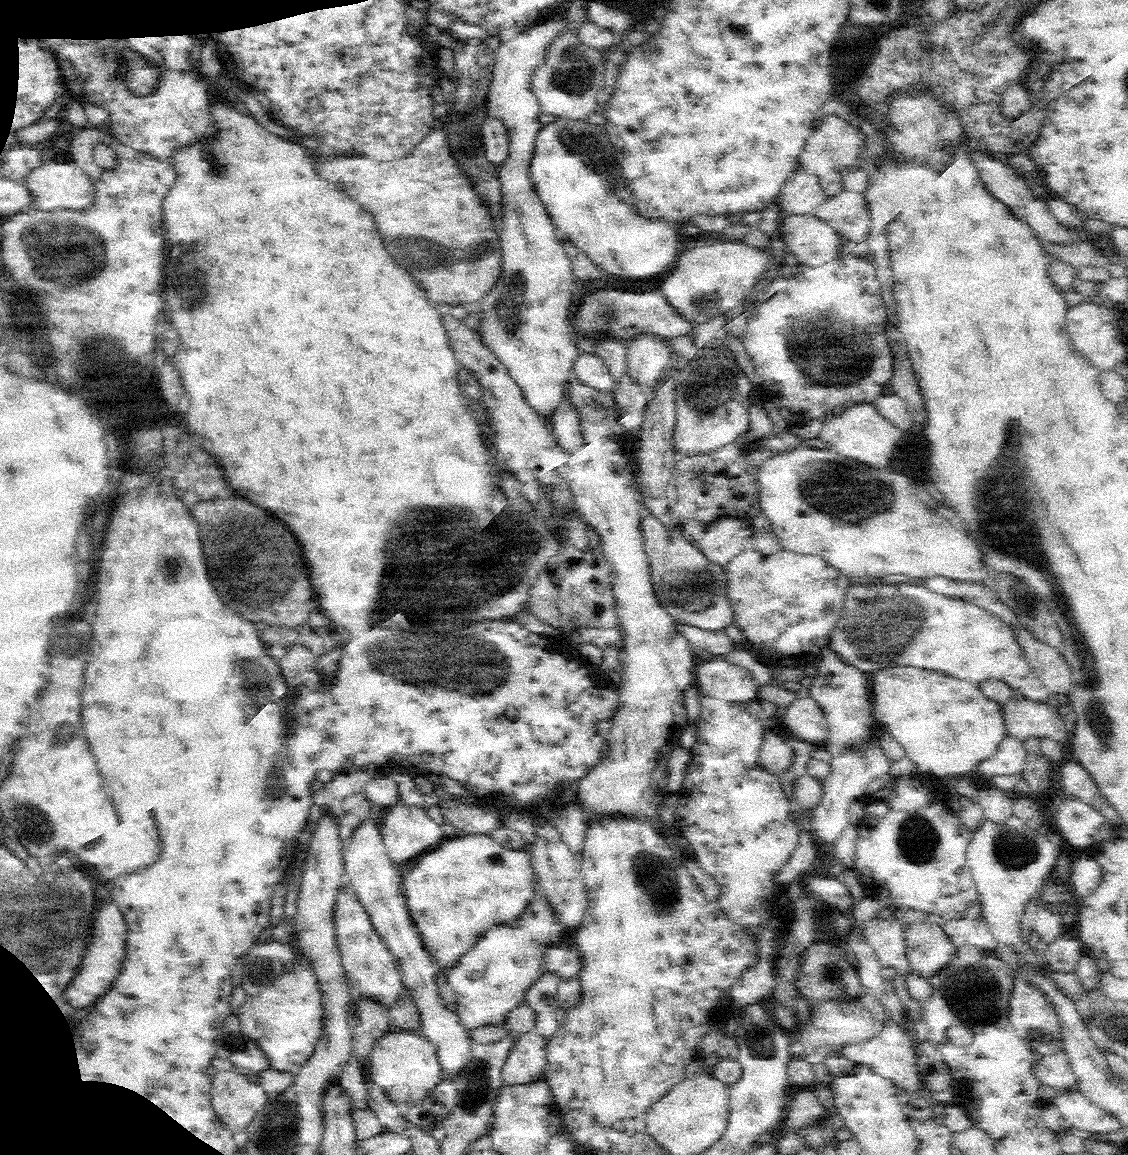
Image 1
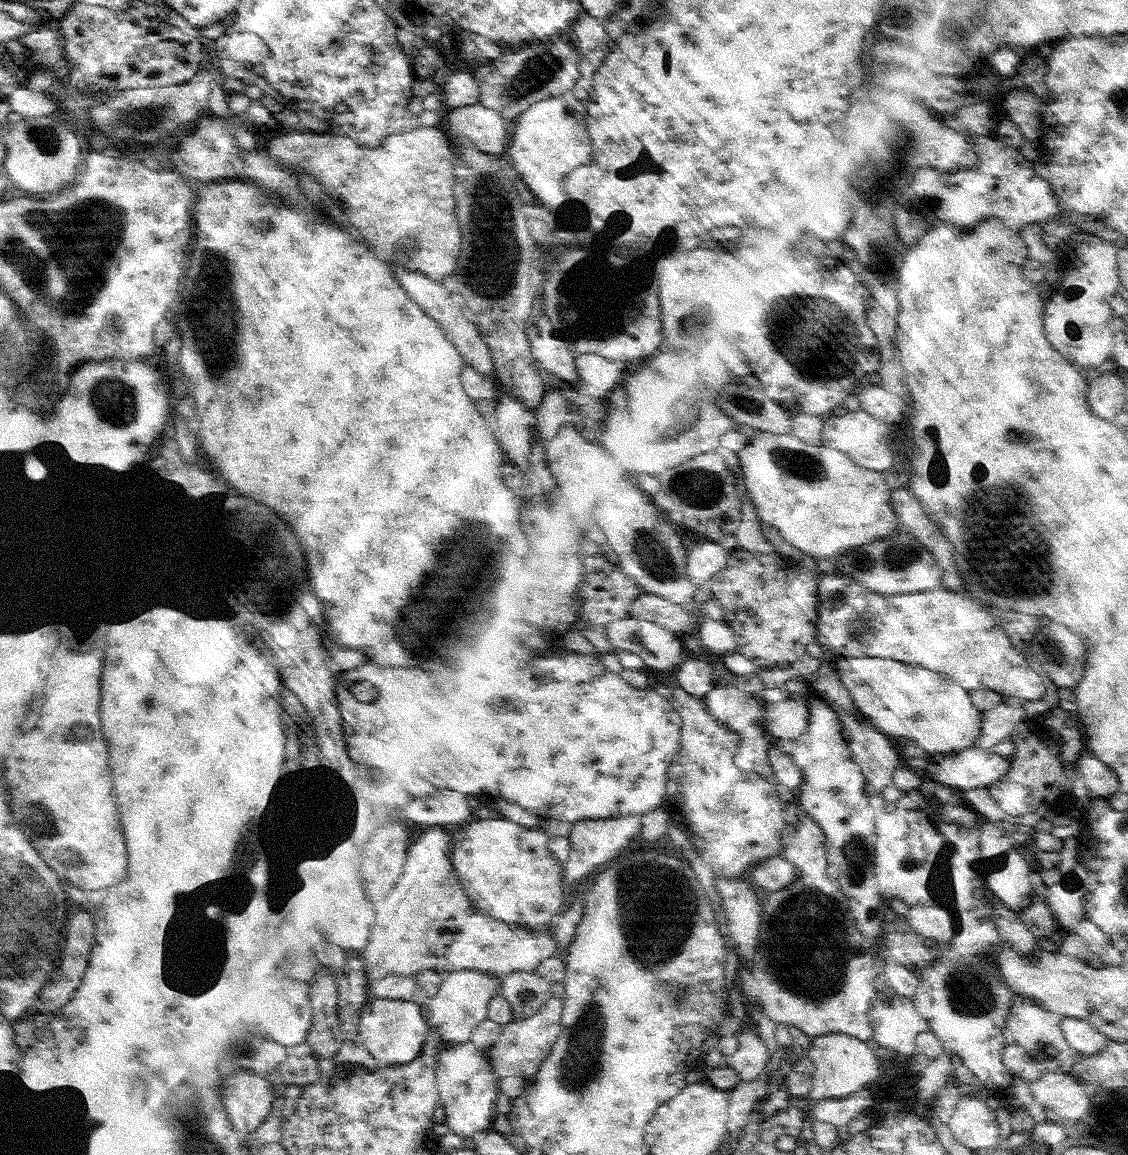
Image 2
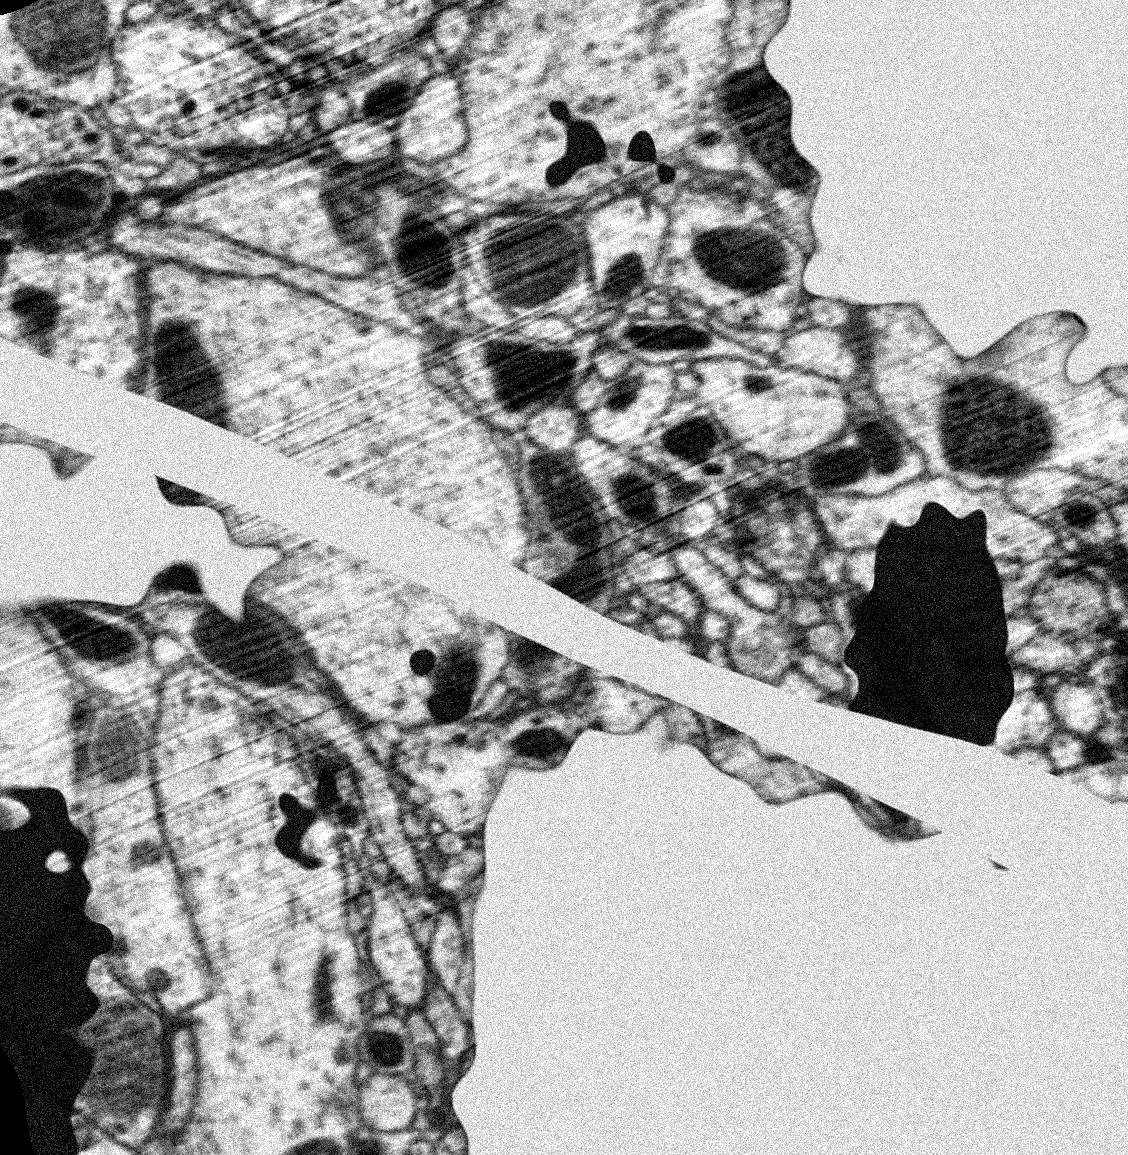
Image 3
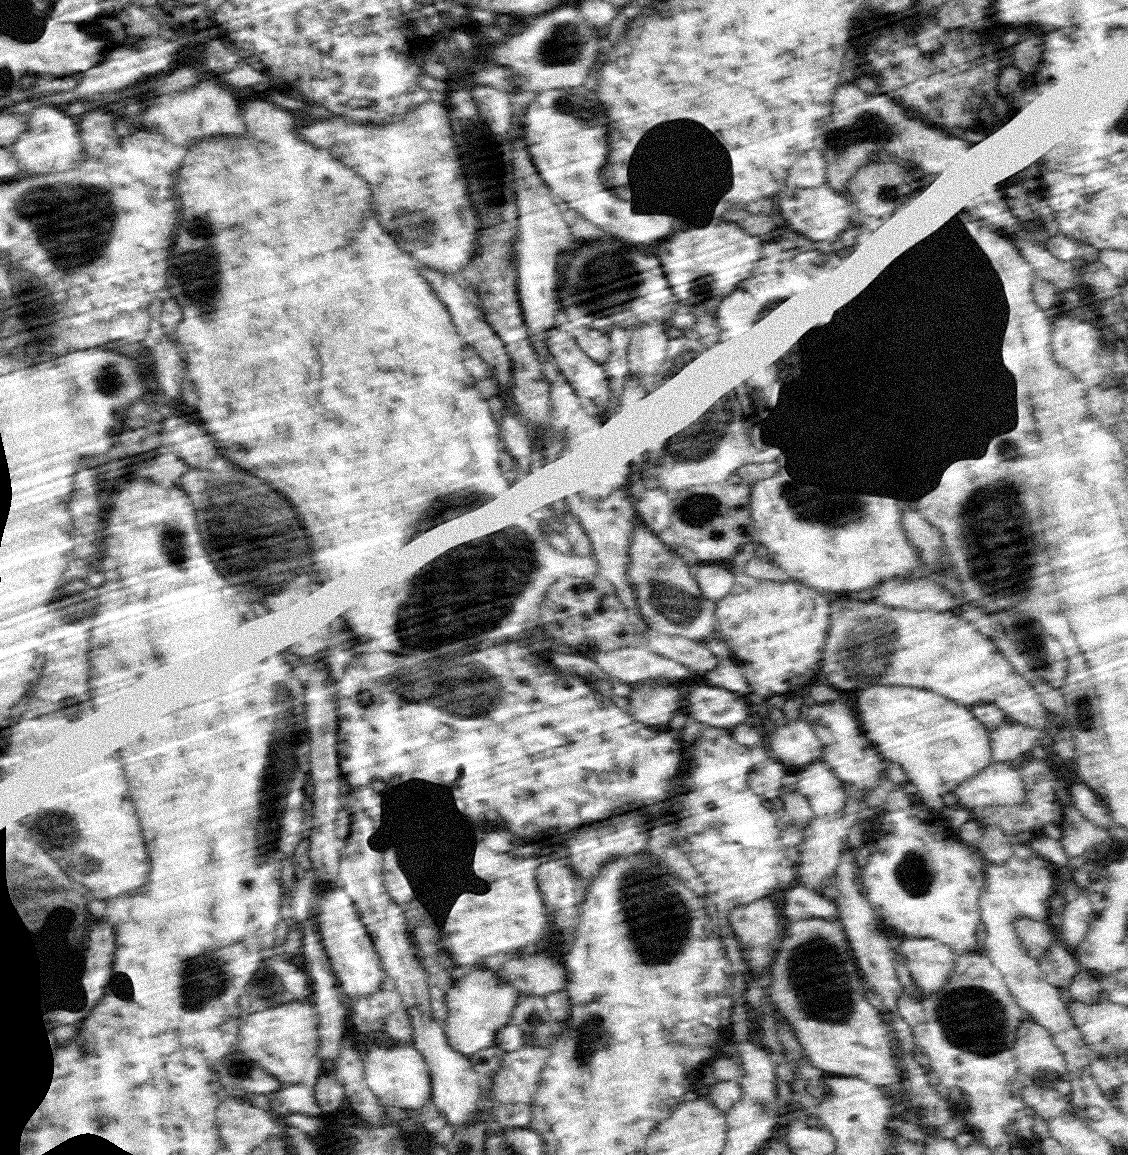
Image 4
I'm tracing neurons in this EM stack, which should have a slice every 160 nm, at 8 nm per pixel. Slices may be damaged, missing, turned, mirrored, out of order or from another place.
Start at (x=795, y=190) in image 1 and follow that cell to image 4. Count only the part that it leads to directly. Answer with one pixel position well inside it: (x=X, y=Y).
(x=809, y=170)

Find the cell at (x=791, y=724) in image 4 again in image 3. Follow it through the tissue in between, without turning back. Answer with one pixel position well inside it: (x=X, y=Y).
(x=826, y=639)

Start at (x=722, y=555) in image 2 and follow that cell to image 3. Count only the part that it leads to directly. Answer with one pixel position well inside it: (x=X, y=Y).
(x=698, y=516)

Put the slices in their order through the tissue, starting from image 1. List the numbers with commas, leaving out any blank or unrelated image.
1, 4, 2, 3

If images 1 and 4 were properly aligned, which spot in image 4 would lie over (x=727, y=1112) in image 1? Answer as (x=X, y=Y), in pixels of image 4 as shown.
(x=720, y=1134)

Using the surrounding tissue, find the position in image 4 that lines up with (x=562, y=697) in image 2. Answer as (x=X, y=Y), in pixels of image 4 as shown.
(x=564, y=721)

